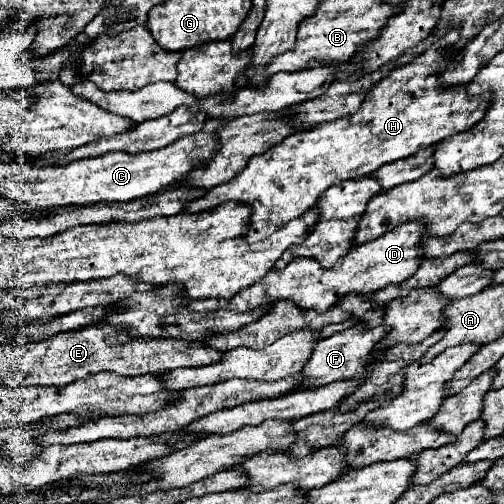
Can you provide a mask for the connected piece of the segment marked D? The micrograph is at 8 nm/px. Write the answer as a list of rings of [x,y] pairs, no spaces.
[[[409,222],[405,226],[397,226],[397,230],[385,232],[381,238],[375,238],[373,242],[353,246],[353,250],[349,250],[348,254],[329,270],[325,270],[313,258],[295,258],[283,268],[283,272],[267,272],[259,282],[243,288],[239,294],[227,300],[225,310],[247,312],[277,300],[291,300],[301,310],[315,310],[317,314],[323,314],[329,306],[333,306],[351,292],[367,296],[389,284],[399,284],[411,278],[417,266],[421,264],[421,238],[421,226],[417,226],[417,222]]]

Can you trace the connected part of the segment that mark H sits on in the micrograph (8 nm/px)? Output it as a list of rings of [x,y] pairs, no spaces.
[[[451,30],[413,62],[393,68],[367,92],[367,98],[355,114],[295,132],[281,144],[271,146],[265,154],[249,158],[245,170],[235,178],[207,190],[205,196],[187,202],[187,212],[209,210],[229,200],[243,202],[251,208],[251,226],[243,240],[253,244],[313,208],[321,192],[329,186],[349,178],[367,176],[383,164],[407,158],[477,124],[483,118],[485,106],[489,106],[489,94],[469,98],[465,96],[463,86],[439,90],[437,82],[437,72],[445,70],[449,62],[449,56],[443,56],[441,52],[453,44],[457,36],[457,30]]]

